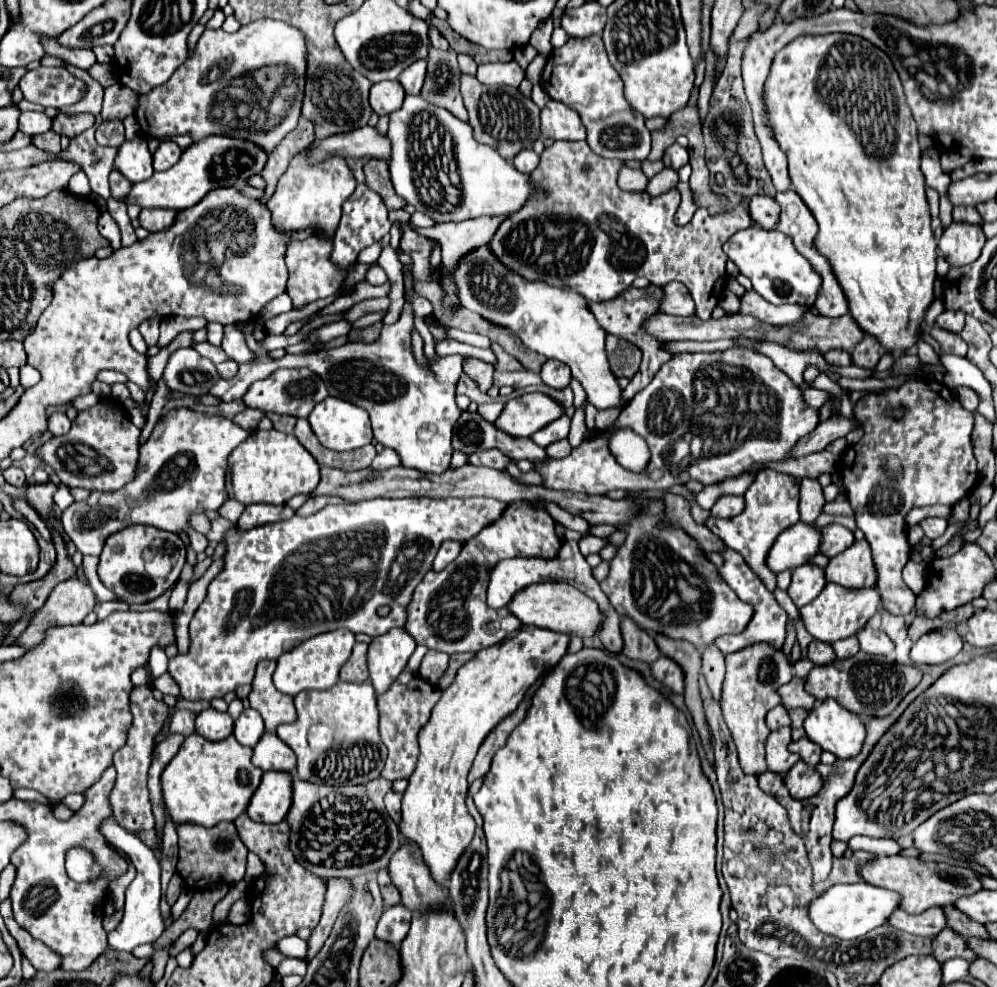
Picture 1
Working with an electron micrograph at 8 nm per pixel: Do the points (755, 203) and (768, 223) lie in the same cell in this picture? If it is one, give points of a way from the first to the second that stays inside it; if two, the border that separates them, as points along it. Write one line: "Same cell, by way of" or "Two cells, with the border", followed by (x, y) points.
Same cell, by way of (765, 221)

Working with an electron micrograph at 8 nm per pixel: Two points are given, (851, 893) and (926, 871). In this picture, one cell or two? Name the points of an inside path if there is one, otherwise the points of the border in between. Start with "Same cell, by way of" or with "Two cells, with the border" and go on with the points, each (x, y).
Two cells, with the border (861, 881), (867, 882), (868, 884), (874, 886), (879, 886), (880, 888), (887, 888), (893, 890), (894, 892), (897, 892), (901, 898), (899, 907)

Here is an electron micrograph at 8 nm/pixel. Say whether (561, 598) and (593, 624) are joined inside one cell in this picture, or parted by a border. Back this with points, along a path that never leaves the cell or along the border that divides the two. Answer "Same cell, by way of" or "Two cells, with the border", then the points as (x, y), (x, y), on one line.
Same cell, by way of (574, 613)

